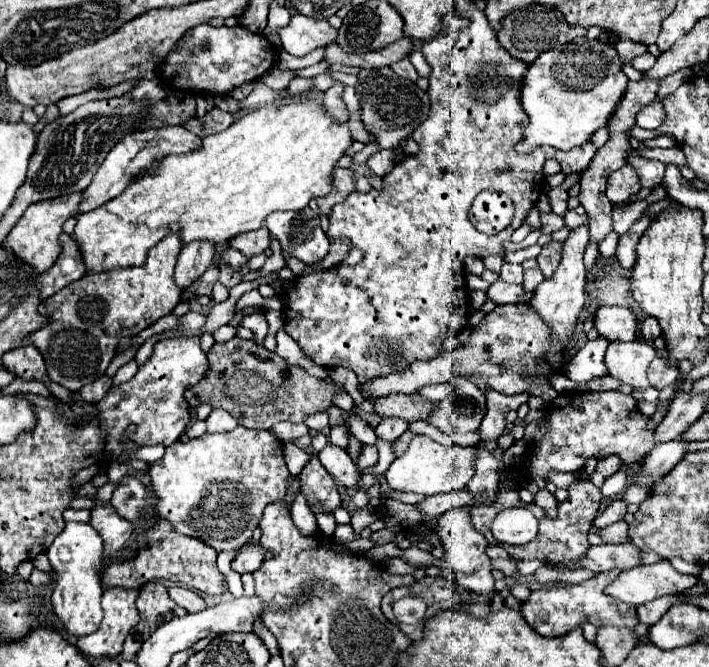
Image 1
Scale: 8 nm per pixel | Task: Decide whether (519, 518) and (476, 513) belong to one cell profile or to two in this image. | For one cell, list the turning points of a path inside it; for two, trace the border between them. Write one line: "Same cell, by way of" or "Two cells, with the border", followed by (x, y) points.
Two cells, with the border (499, 545), (494, 535), (489, 531), (489, 527), (494, 516), (504, 509)

